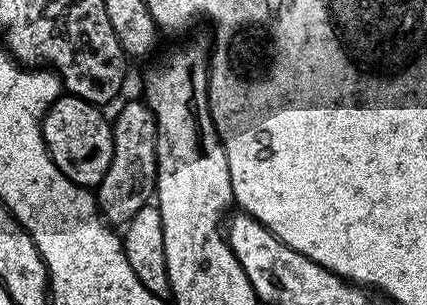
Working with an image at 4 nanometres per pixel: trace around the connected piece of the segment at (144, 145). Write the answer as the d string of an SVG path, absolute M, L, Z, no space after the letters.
M141 100L127 103L112 121L113 154L111 166L95 188L97 206L108 225L121 228L146 205L157 187L157 121Z

